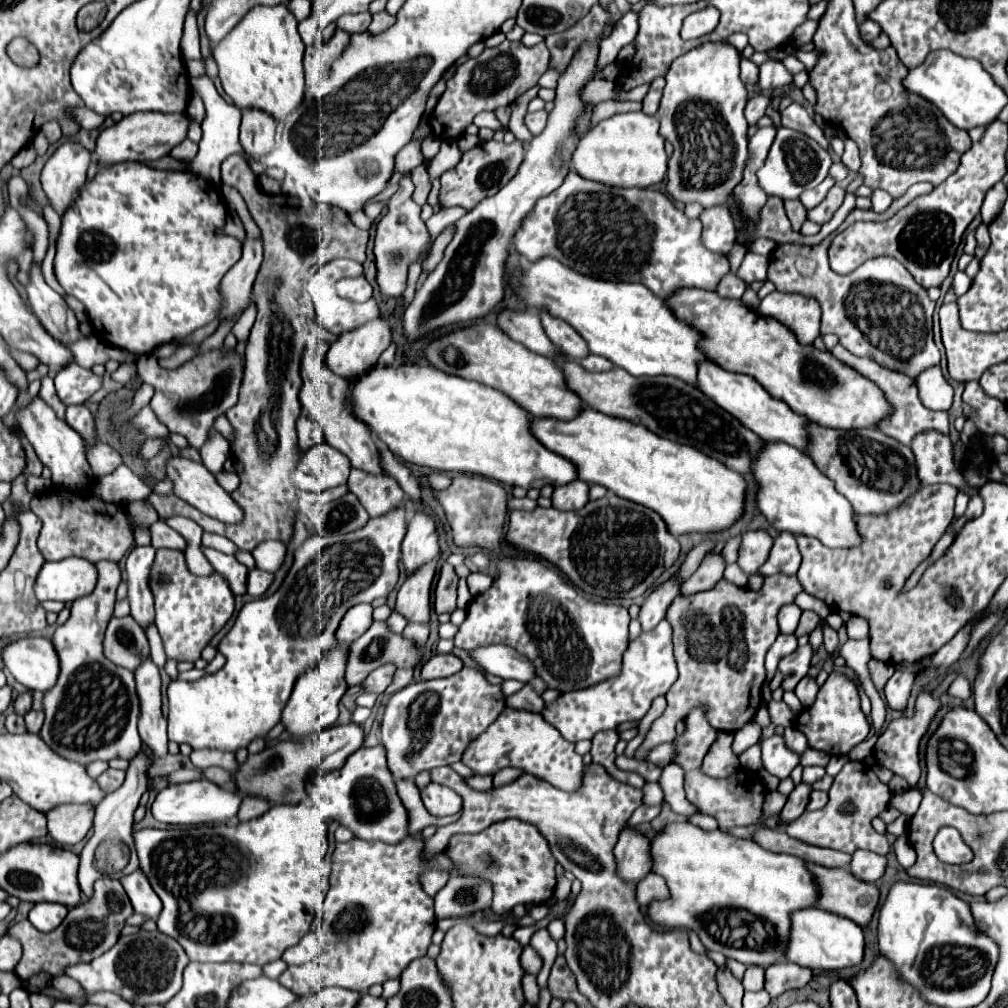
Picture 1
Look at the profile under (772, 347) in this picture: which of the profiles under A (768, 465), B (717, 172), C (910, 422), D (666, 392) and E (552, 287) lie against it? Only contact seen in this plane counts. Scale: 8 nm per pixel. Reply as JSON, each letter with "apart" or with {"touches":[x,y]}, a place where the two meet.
{"A":"apart","B":"apart","C":{"touches":[871,380]},"D":"apart","E":{"touches":[693,326]}}

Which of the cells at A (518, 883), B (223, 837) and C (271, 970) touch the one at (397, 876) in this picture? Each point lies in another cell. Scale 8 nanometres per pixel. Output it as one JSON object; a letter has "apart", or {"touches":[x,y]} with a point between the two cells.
{"A":{"touches":[452,860]},"B":{"touches":[328,878]},"C":{"touches":[281,973]}}

